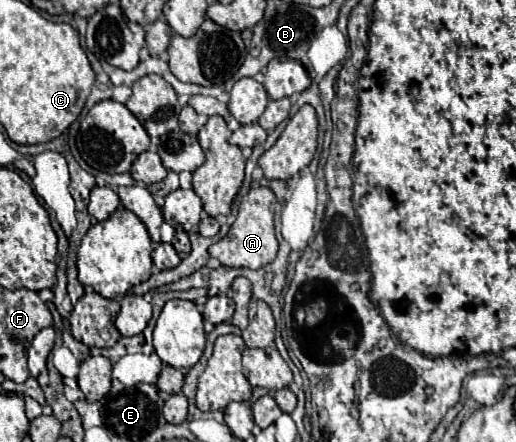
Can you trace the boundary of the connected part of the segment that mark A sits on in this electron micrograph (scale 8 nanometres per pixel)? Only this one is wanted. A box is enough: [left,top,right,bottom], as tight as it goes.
[209,187,279,269]

